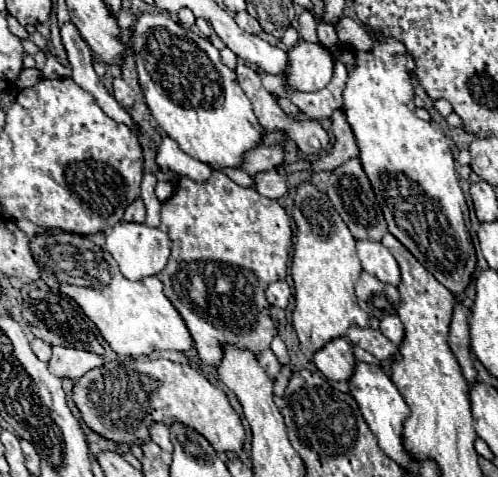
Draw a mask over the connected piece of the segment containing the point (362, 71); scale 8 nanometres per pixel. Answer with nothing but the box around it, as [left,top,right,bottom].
[344,39,476,295]

